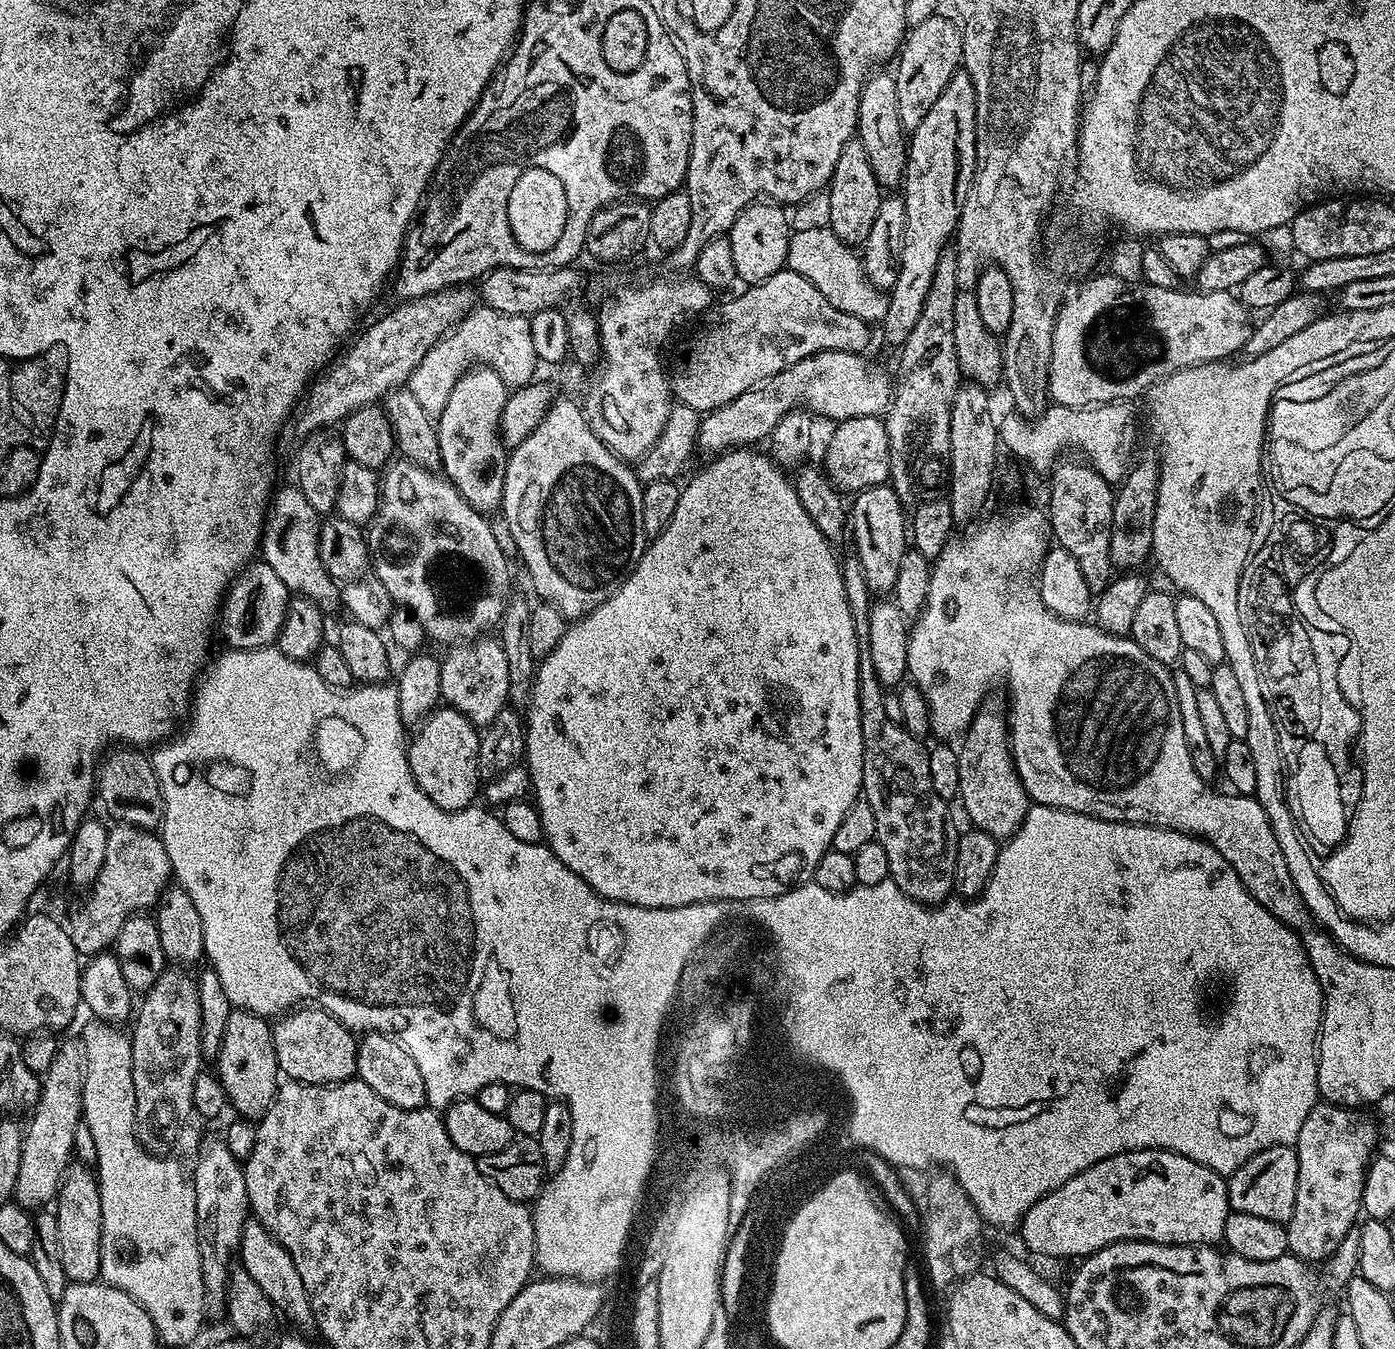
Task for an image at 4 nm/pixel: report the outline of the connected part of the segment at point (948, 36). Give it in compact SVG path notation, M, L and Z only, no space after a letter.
M943 14L926 18L926 22L915 25L905 35L894 69L898 90L898 118L902 120L904 129L919 129L922 118L926 118L930 106L934 106L938 94L946 90L946 82L950 82L964 59L963 41L964 33L959 23L955 19L947 20Z

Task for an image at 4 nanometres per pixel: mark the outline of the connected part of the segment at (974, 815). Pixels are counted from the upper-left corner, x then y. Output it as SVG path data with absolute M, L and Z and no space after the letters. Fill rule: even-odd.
M994 697L985 699L972 719L971 726L963 733L964 745L958 748L958 804L964 807L969 820L967 823L971 827L990 834L998 841L1007 842L1022 826L1030 801L1012 757L1005 701Z

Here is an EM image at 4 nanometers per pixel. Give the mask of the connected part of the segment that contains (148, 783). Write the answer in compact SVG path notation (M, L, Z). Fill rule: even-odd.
M116 746L99 761L96 776L98 800L99 803L100 800L104 803L104 808L113 816L113 821L156 830L164 822L164 795L151 759L140 752L143 751L136 746Z

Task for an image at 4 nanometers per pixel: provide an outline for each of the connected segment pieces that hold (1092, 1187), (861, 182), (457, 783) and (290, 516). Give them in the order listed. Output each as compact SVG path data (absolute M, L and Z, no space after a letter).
M1139 1148L1133 1152L1119 1152L1110 1158L1106 1158L1102 1162L1098 1162L1094 1166L1090 1166L1086 1170L1082 1170L1082 1174L1074 1174L1062 1186L1047 1192L1038 1202L1034 1202L1034 1206L1030 1206L1030 1210L1026 1210L1026 1214L1020 1219L1018 1225L1018 1233L1024 1239L1024 1244L1036 1256L1045 1256L1048 1260L1068 1260L1071 1256L1075 1258L1083 1258L1093 1256L1098 1250L1102 1250L1108 1244L1113 1244L1119 1240L1145 1240L1146 1242L1154 1242L1155 1244L1194 1244L1197 1246L1216 1246L1224 1239L1224 1231L1226 1230L1226 1218L1229 1214L1228 1206L1228 1185L1225 1177L1220 1176L1214 1170L1210 1170L1206 1166L1202 1166L1198 1162L1194 1162L1190 1158L1186 1158L1177 1152L1167 1152L1164 1148Z
M854 138L842 146L842 155L838 158L838 166L834 166L834 174L828 182L827 227L849 246L863 245L864 239L870 234L870 226L874 226L874 217L878 215L878 206L882 199L882 181L870 167L870 158L866 158L866 146L860 139Z
M437 707L436 711L415 729L416 737L406 744L408 765L416 784L438 807L447 812L457 812L473 807L472 800L482 788L478 766L480 732L456 708Z
M289 486L275 493L261 541L262 560L282 578L289 593L306 596L321 606L337 603L338 584L320 557L321 513L310 506L300 488Z

